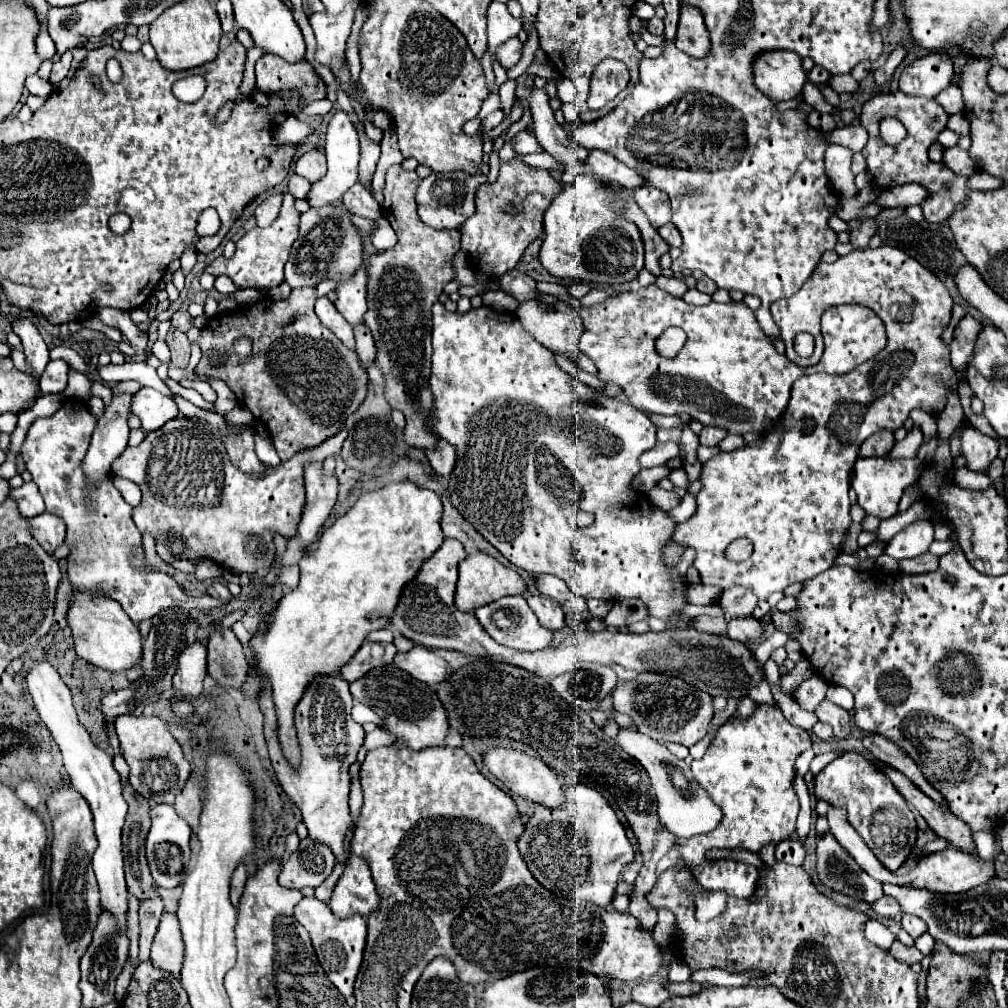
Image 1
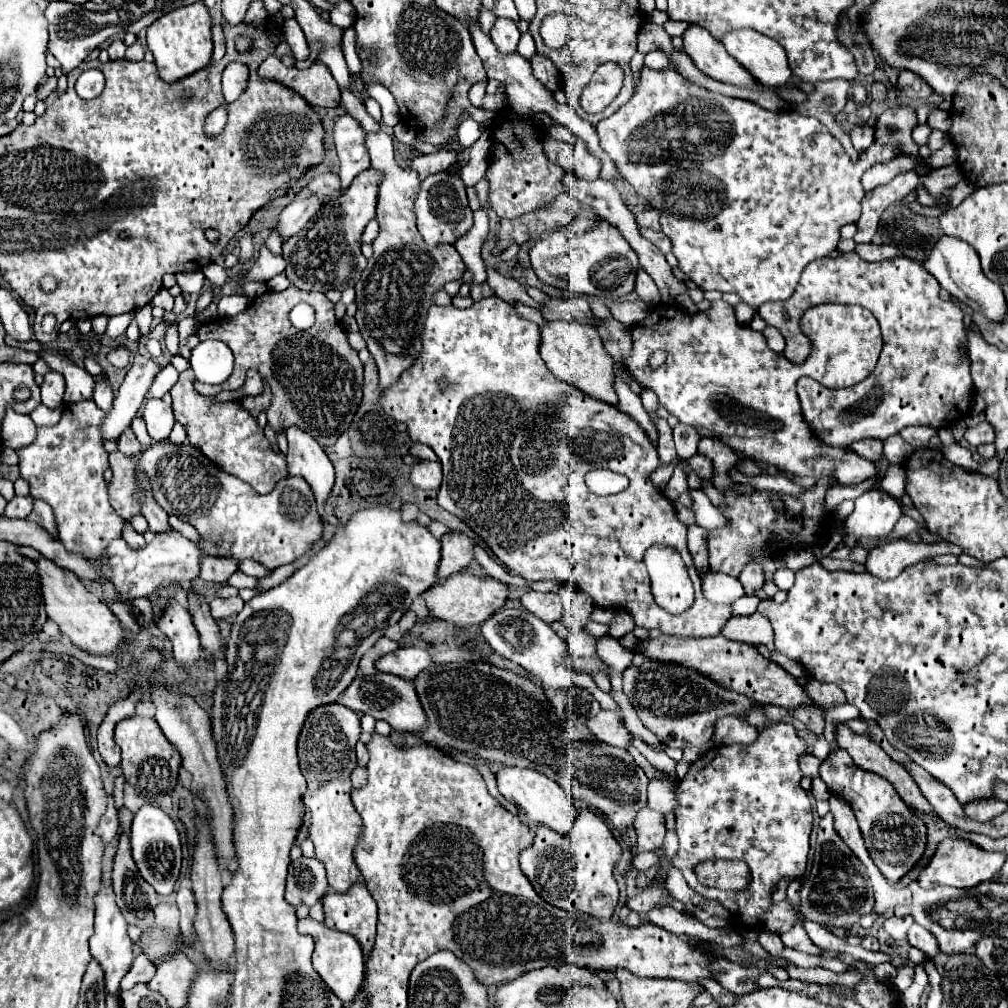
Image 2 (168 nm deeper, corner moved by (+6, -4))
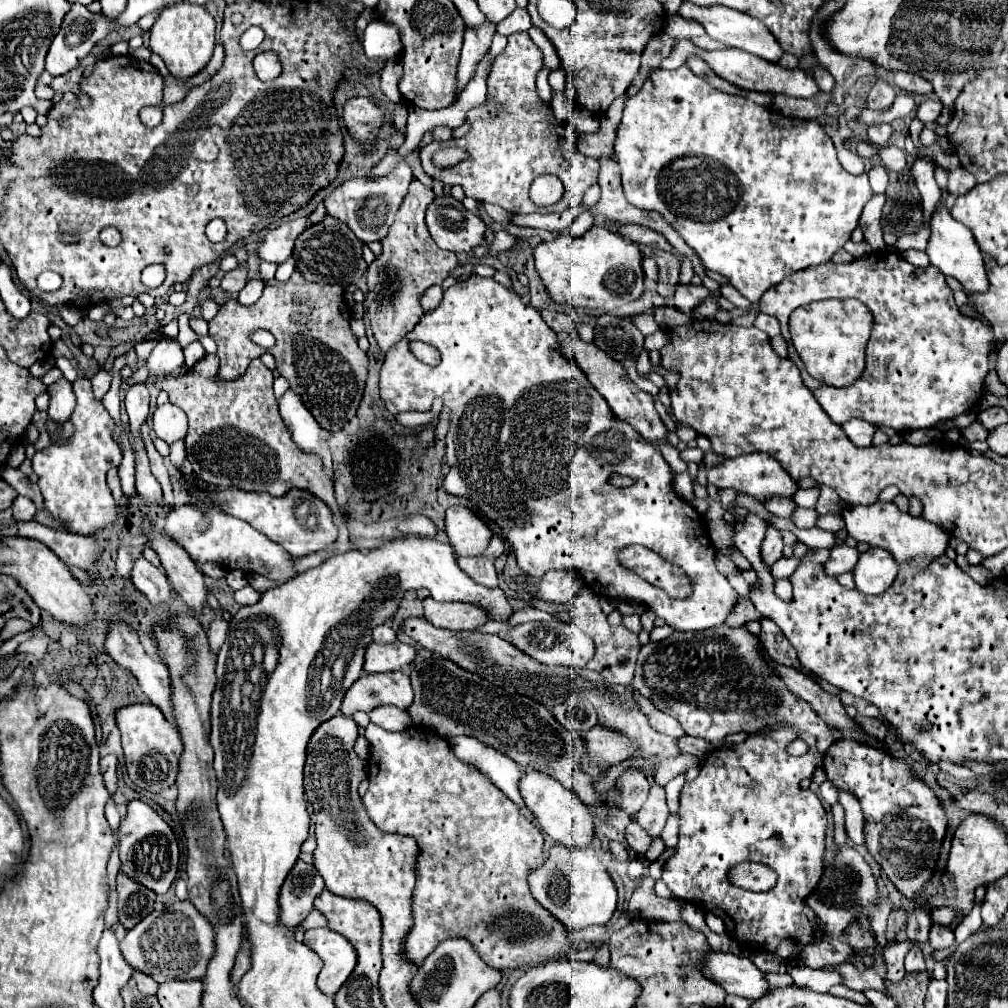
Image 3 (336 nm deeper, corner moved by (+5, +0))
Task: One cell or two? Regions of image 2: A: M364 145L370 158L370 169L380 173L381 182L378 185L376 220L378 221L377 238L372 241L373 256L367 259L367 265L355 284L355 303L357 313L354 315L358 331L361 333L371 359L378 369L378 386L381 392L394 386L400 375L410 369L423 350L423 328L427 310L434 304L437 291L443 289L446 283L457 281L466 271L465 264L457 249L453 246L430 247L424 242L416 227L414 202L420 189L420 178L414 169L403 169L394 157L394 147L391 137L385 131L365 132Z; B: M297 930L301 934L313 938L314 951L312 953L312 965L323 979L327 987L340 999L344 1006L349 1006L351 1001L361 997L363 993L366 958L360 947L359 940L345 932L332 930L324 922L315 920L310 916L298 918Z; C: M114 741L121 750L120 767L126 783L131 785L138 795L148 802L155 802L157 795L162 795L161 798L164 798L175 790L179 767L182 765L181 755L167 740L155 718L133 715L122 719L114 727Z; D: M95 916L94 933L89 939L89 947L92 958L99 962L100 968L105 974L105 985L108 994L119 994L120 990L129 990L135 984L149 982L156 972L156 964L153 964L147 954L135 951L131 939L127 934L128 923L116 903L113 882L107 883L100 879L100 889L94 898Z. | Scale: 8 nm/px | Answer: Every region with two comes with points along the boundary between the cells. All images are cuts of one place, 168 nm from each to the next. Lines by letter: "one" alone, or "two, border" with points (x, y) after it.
A: one
B: one
C: one
D: two, border (136, 952), (133, 955), (129, 970), (119, 982), (120, 989)

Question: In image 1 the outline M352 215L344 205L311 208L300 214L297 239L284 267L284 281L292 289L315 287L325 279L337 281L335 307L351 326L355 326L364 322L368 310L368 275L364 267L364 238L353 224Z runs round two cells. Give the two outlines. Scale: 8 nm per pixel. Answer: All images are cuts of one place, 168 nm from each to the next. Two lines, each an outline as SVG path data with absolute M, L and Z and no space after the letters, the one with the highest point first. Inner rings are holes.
M344 205L311 208L300 214L297 239L294 239L284 267L284 281L289 287L315 287L325 279L337 282L350 279L364 266L364 238L353 224L352 215Z
M361 266L352 278L338 282L336 287L337 299L335 307L345 320L355 326L364 322L365 312L368 310L368 275L366 268Z

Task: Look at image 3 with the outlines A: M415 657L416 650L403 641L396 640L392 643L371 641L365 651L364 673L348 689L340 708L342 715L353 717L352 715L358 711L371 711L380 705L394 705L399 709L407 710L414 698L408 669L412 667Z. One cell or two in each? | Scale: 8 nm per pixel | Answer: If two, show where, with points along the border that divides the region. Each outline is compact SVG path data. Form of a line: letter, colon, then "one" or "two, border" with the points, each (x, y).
A: two, border (407, 671), (396, 669), (385, 672), (364, 673)

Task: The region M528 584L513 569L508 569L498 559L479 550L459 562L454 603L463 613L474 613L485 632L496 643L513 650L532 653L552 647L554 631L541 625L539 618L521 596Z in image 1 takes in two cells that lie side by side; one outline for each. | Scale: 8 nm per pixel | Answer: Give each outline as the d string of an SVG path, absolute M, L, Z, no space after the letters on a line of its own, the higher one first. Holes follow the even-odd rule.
M479 550L470 553L468 557L459 562L454 603L457 610L463 613L474 613L478 607L494 603L502 597L519 596L527 588L528 584L515 570L504 567L498 559Z
M521 595L502 597L494 603L478 607L474 611L474 615L485 629L485 632L502 646L528 653L552 647L554 631L541 625L539 618L533 612L533 608L529 607L526 599Z

